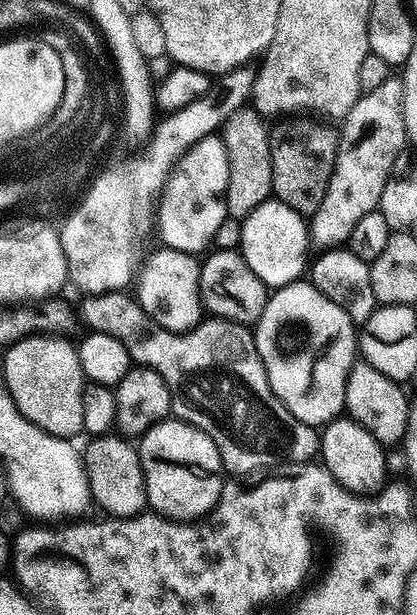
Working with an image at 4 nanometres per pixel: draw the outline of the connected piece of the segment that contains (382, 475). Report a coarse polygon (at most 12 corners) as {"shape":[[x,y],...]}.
{"shape":[[347,415],[322,426],[321,464],[350,493],[388,484],[388,450]]}

